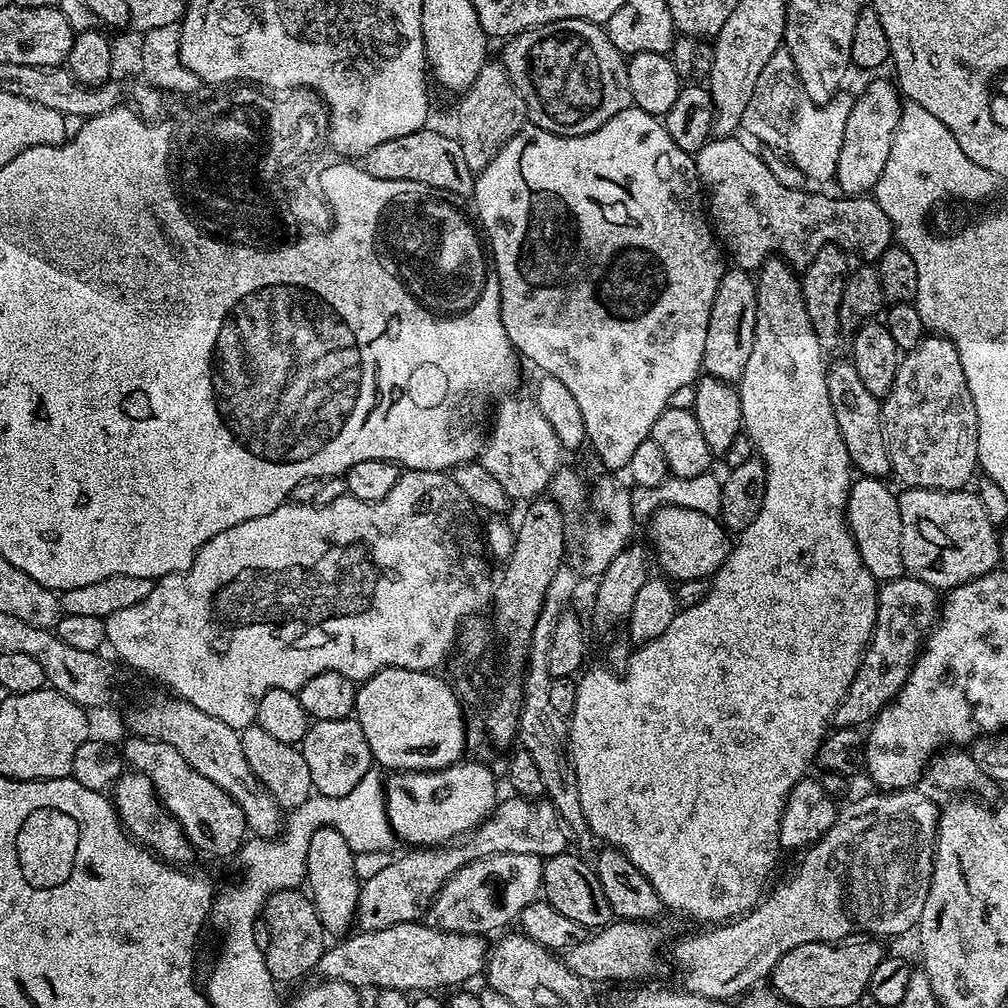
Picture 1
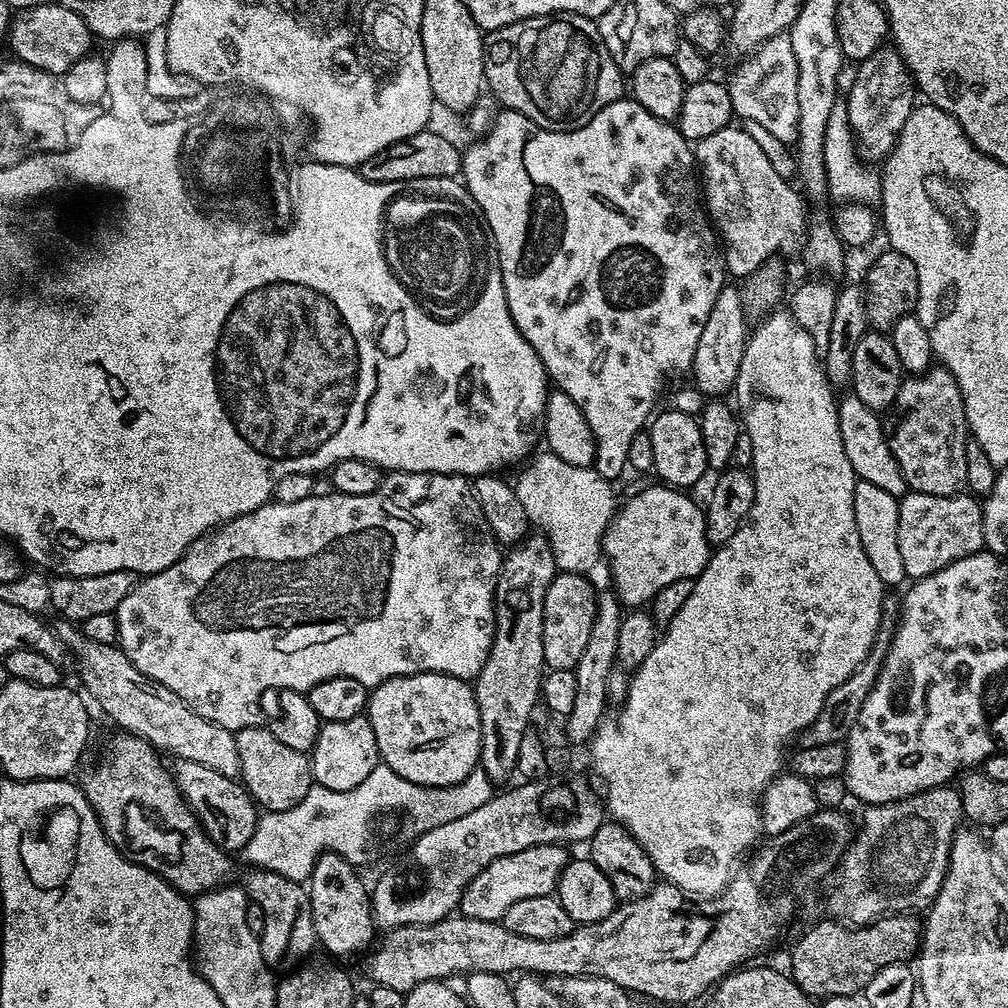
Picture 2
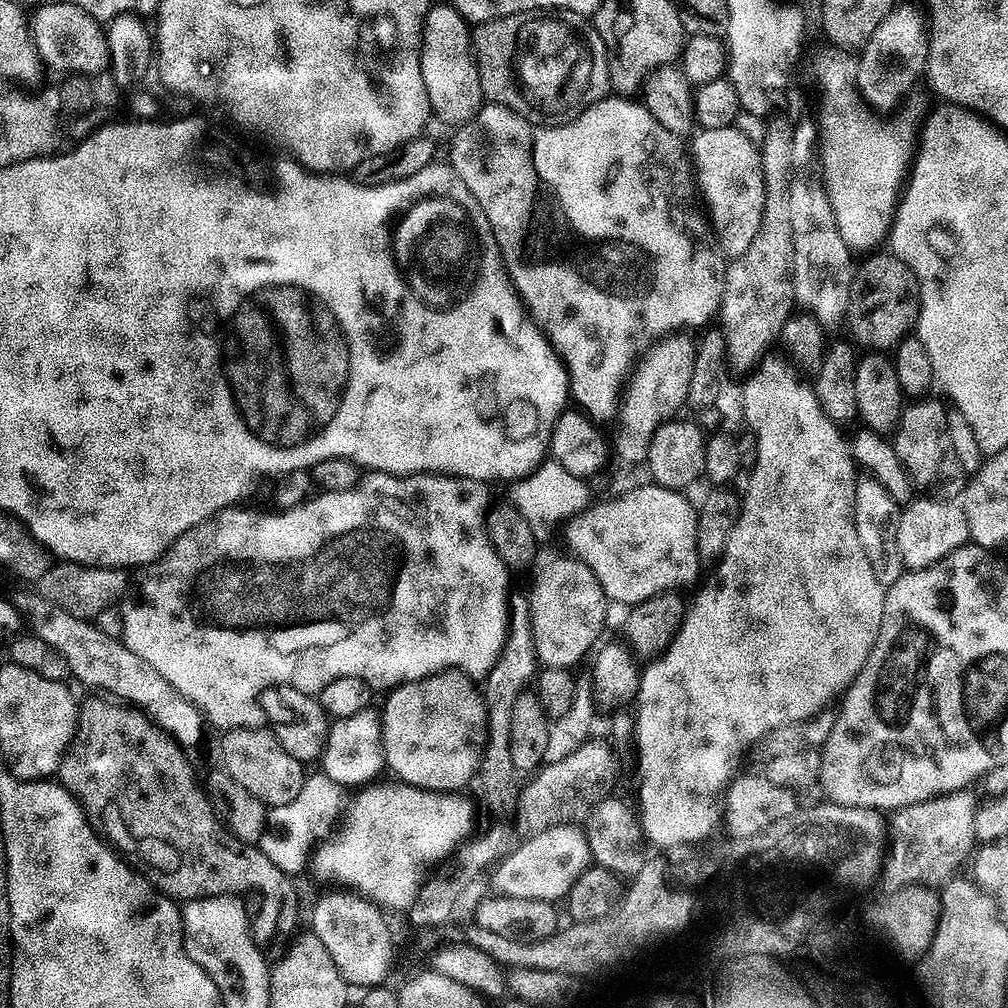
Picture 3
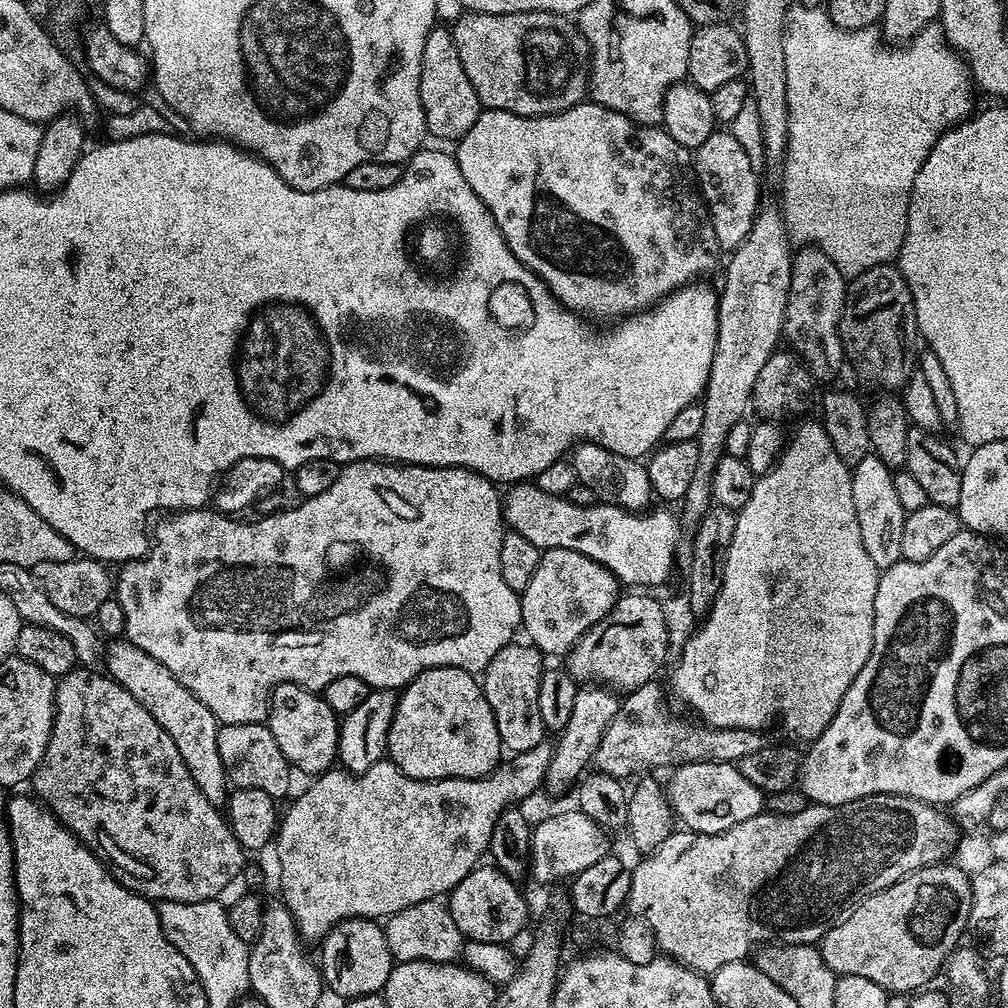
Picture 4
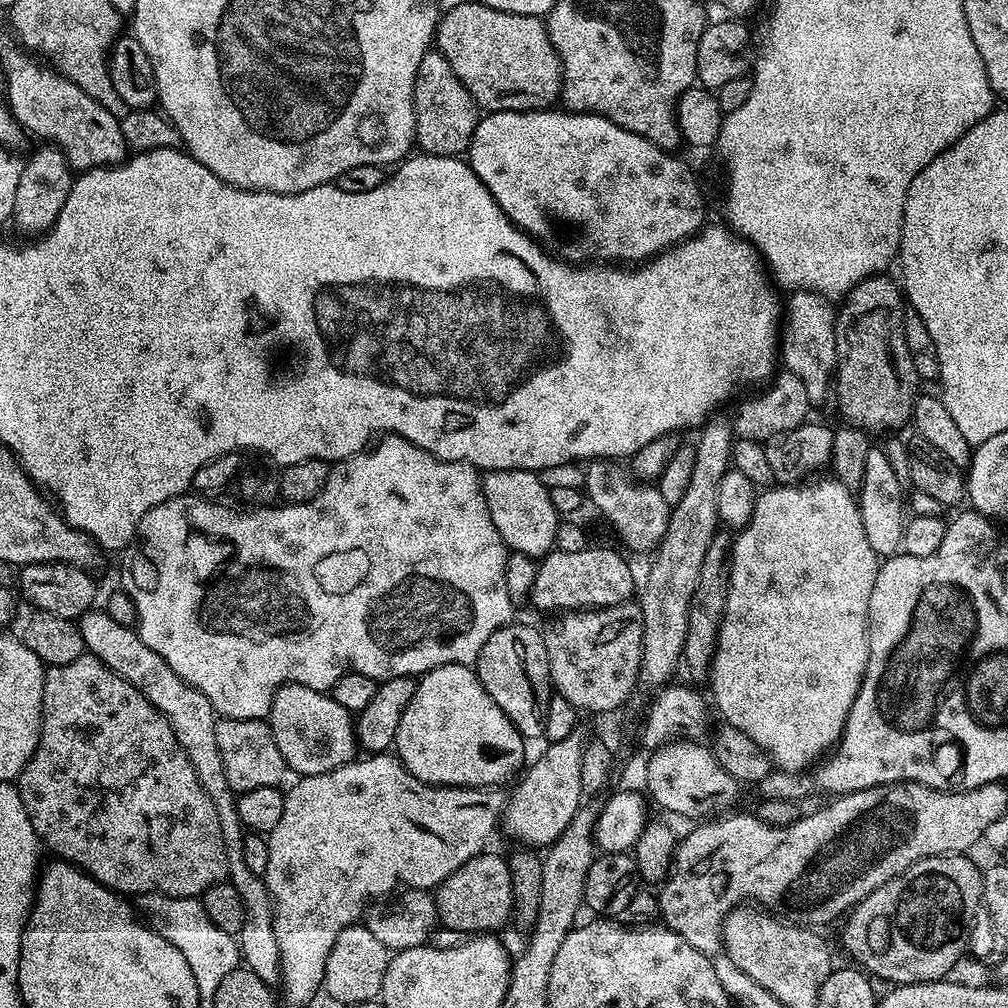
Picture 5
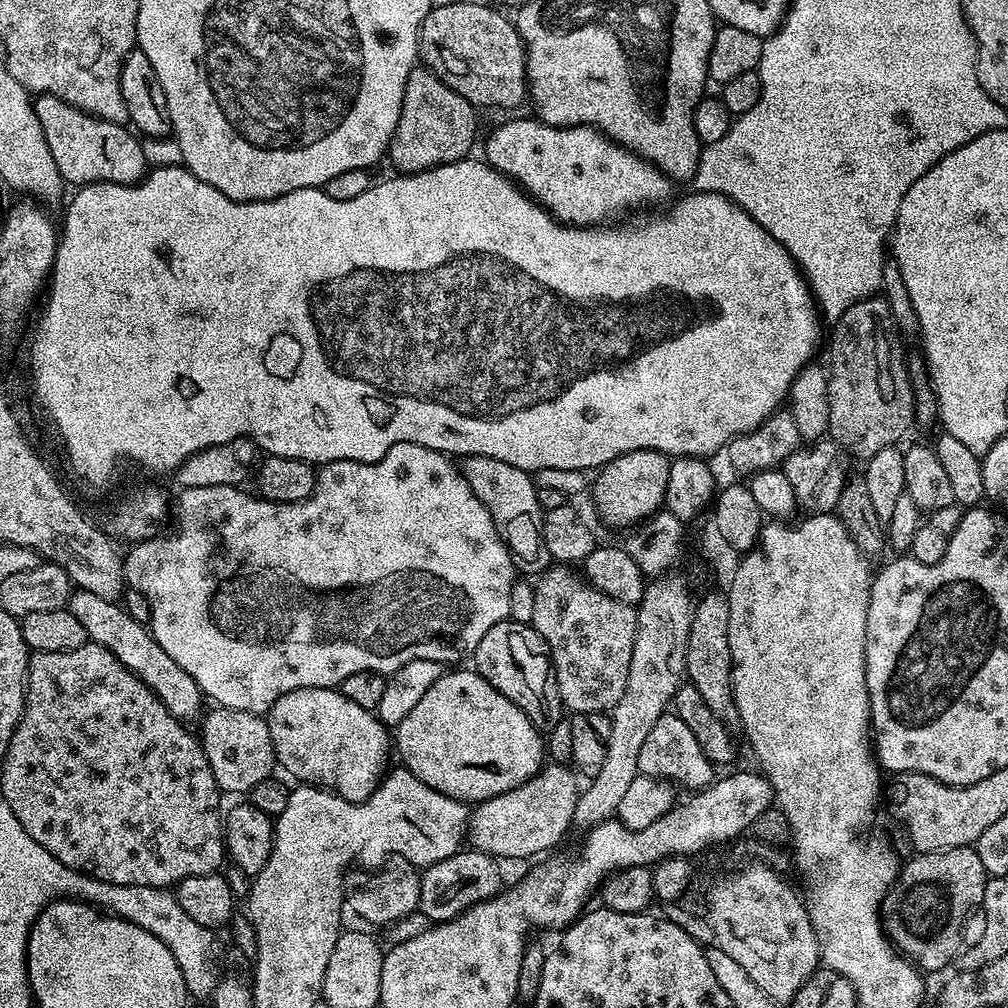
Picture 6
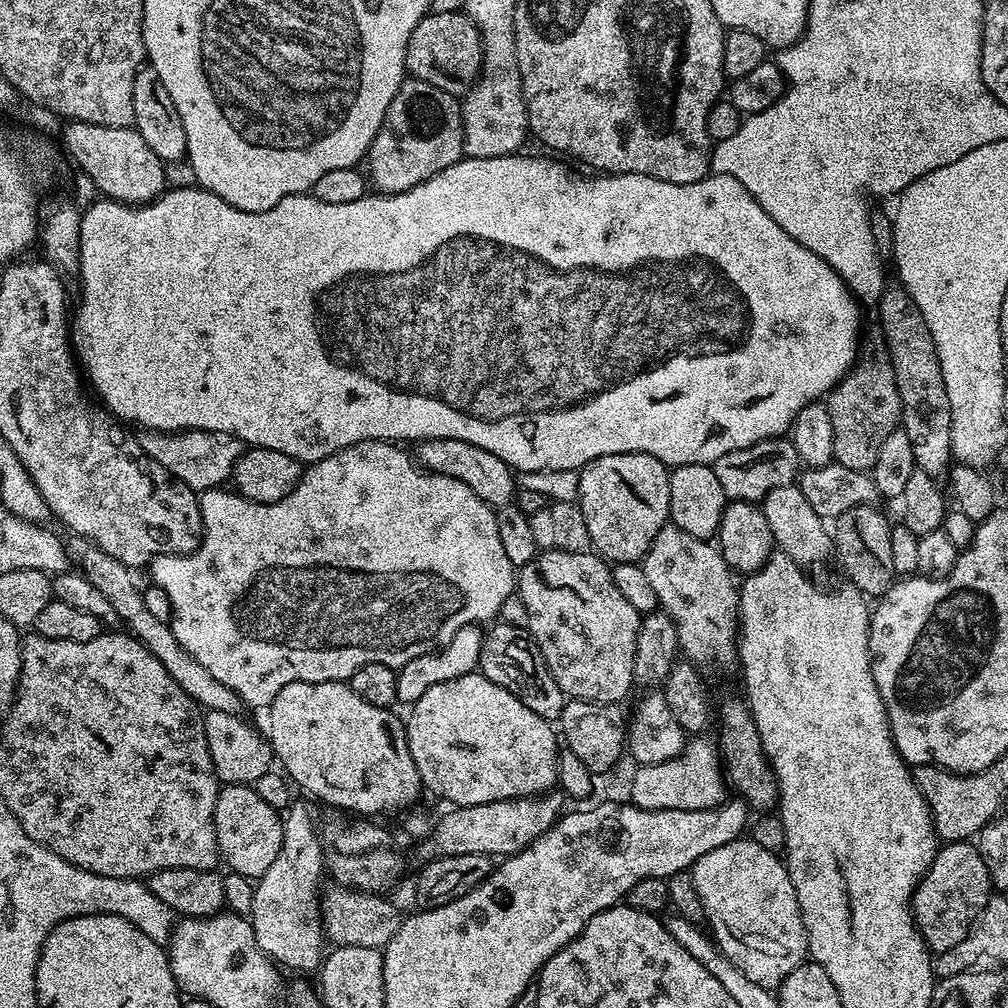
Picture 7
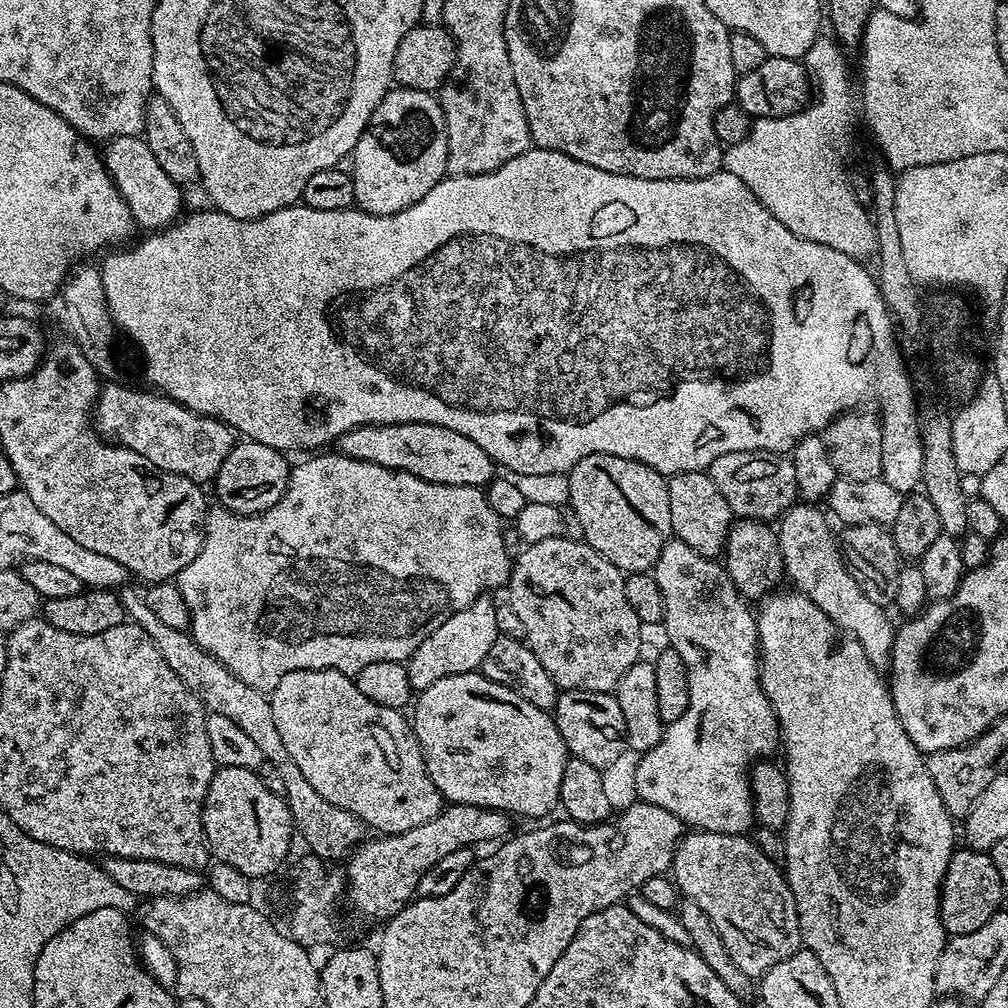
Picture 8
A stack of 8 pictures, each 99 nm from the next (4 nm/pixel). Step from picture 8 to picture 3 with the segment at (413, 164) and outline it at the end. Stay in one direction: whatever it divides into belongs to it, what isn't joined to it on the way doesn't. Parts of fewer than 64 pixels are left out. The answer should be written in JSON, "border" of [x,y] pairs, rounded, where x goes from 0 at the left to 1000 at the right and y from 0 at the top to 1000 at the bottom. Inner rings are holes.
{"border":[[[430,3],[421,16],[421,29],[417,35],[417,64],[423,97],[429,106],[428,114],[447,125],[469,119],[481,102],[480,90],[474,81],[472,57],[468,55],[465,21],[460,20],[447,3]]]}

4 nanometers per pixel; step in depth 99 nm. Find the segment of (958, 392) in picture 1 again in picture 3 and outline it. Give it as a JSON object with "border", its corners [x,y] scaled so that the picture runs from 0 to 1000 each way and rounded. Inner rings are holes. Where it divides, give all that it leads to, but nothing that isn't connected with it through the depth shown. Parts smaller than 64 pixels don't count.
{"border":[[[913,395],[898,404],[887,430],[889,449],[906,481],[917,487],[914,489],[925,494],[948,494],[955,489],[958,465],[950,458],[946,442],[942,442],[942,431],[938,431],[940,405],[925,396]]]}

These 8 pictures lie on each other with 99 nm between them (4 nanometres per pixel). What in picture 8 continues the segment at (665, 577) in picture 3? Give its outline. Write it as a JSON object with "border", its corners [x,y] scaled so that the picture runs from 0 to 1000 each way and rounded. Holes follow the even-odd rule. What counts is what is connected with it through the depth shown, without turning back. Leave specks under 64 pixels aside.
{"border":[[[358,421],[337,434],[335,444],[352,456],[371,458],[375,462],[406,468],[423,478],[479,485],[490,475],[490,457],[474,438],[466,438],[452,425],[430,421]]]}

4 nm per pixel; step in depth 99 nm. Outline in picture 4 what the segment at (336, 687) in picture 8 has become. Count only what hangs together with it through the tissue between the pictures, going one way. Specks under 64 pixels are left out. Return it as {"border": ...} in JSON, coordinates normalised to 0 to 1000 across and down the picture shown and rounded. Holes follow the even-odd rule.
{"border":[[[275,679],[268,691],[264,717],[268,728],[272,728],[272,736],[276,736],[280,748],[284,748],[295,767],[303,766],[306,772],[313,772],[334,757],[337,714],[333,706],[323,700],[320,689],[296,679]]]}

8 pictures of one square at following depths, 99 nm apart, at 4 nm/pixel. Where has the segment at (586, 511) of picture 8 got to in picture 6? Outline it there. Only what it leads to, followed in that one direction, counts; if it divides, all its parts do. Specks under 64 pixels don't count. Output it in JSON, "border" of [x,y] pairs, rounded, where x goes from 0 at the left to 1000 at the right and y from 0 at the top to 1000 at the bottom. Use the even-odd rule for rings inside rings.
{"border":[[[629,446],[625,450],[611,451],[590,469],[585,493],[591,499],[592,510],[605,523],[623,526],[659,504],[661,474],[665,474],[664,453],[649,446]]]}

